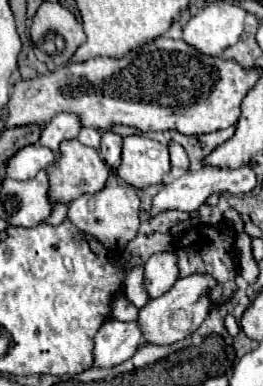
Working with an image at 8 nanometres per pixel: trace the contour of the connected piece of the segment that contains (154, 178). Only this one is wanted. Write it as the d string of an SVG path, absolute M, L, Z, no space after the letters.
M137 134L123 138L123 162L117 170L121 180L135 188L147 188L161 182L169 170L167 146Z

